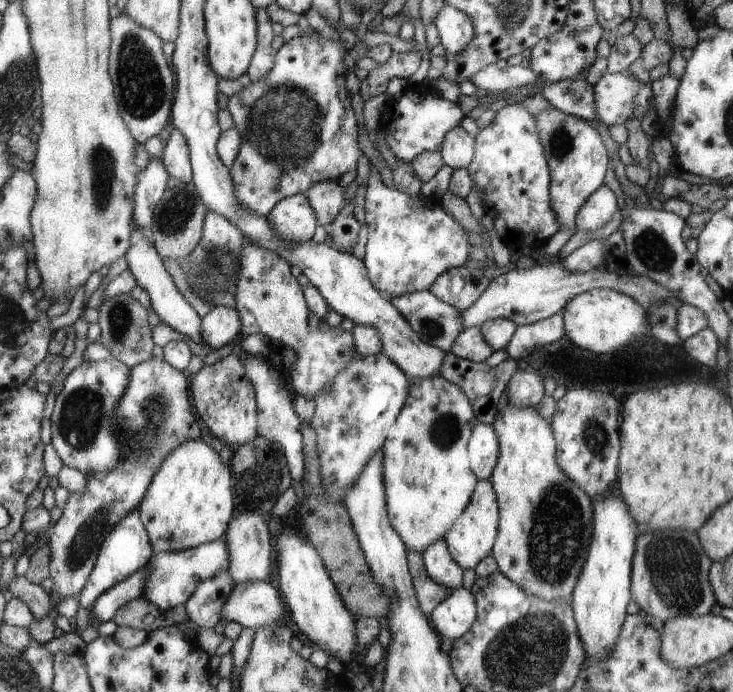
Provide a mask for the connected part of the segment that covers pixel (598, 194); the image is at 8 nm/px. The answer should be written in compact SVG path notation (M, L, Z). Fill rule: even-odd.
M604 184L586 200L584 206L578 211L577 230L592 232L592 230L598 230L600 226L604 228L604 224L611 220L618 208L620 207L616 194Z

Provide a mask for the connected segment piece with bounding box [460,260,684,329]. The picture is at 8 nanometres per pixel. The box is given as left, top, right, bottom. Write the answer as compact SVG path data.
M560 260L550 264L540 264L537 262L530 269L514 269L506 272L506 274L497 274L489 287L482 292L482 296L476 303L472 304L468 310L461 310L462 328L472 328L472 326L481 326L486 320L494 318L508 318L517 325L528 325L537 322L540 319L548 318L562 308L574 296L581 295L593 288L609 288L622 292L630 298L637 300L644 310L648 313L652 304L672 304L676 308L684 305L684 300L678 298L678 294L672 294L670 290L666 290L662 284L654 282L654 280L628 272L628 270L603 270L592 269L586 272L568 272Z

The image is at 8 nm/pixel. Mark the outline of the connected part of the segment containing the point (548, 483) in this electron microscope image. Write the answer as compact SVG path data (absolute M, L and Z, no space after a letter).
M507 404L494 418L493 426L500 437L501 455L489 480L500 502L500 530L491 553L498 570L509 576L526 594L542 600L564 598L566 602L572 602L574 588L582 574L582 566L586 564L593 539L594 510L588 494L558 466L557 440L550 422L551 419L538 414L535 406L516 408L512 404Z

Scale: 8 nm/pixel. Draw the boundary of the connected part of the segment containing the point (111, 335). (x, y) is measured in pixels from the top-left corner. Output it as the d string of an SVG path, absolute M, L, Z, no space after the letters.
M129 293L105 298L102 306L99 306L99 325L101 332L97 341L107 348L114 358L121 360L122 364L134 368L144 360L150 359L150 354L154 350L154 340L152 340L152 328L146 328L148 310Z

